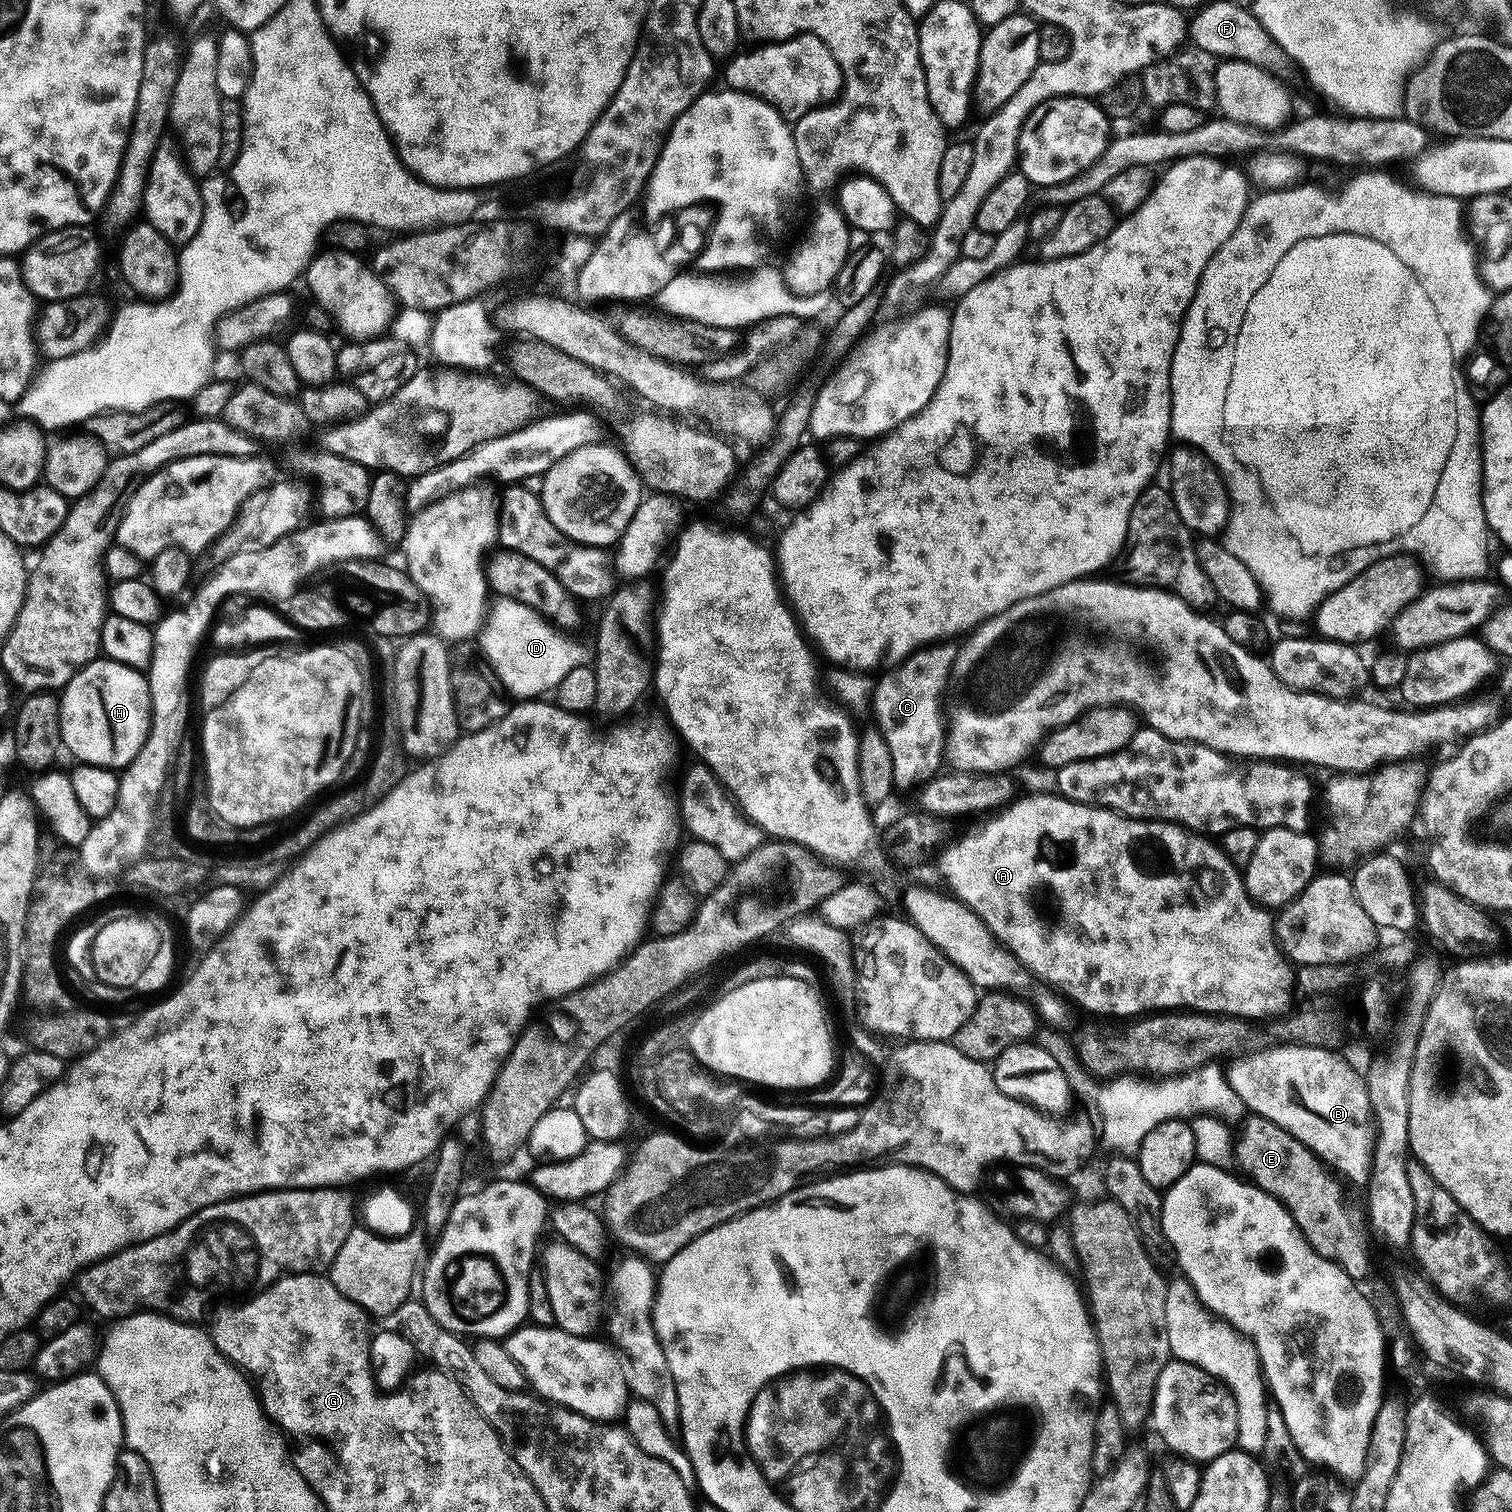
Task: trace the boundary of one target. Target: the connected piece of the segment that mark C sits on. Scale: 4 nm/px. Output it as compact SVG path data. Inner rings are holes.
M929 646L912 653L901 664L885 671L885 676L875 681L871 693L870 712L876 715L875 727L880 729L890 746L890 758L894 758L894 785L897 789L915 789L939 769L936 767L940 760L942 764L942 693L948 687L948 672L952 668L954 655L951 647L944 647L948 646Z

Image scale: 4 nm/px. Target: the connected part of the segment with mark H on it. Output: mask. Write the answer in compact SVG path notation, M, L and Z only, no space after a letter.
M107 658L94 659L74 673L59 701L60 738L79 763L123 770L142 750L153 710L148 676L141 669Z

